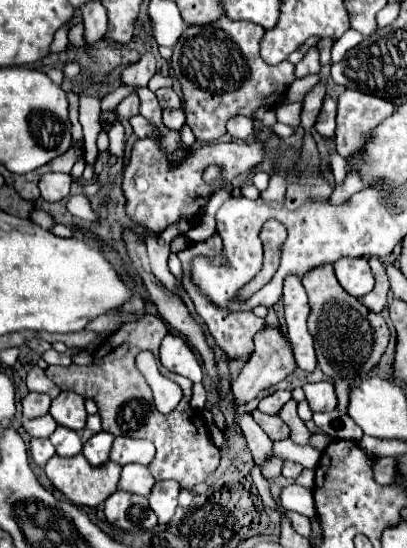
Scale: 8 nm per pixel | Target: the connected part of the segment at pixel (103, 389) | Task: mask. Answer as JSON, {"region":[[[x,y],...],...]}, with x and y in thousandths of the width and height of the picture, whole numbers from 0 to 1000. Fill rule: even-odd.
{"region":[[[356,575],[342,586],[307,589],[287,608],[258,619],[253,630],[238,633],[229,644],[224,670],[115,670],[115,688],[160,714],[184,714],[209,728],[229,728],[243,743],[253,786],[278,794],[307,794],[332,801],[366,801],[386,816],[381,841],[366,849],[366,859],[386,878],[396,874],[430,874],[445,889],[474,892],[479,885],[499,881],[538,849],[538,819],[518,808],[509,776],[499,757],[469,746],[469,706],[474,699],[455,688],[430,684],[410,675],[391,659],[391,635],[405,611],[415,608],[405,586],[386,575]],[[342,641],[371,641],[386,650],[388,672],[408,688],[425,688],[435,703],[450,710],[450,732],[435,739],[430,750],[400,757],[381,746],[371,710],[356,688],[342,681],[332,666],[332,651]]]}

